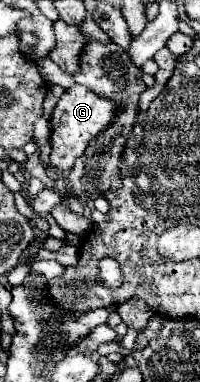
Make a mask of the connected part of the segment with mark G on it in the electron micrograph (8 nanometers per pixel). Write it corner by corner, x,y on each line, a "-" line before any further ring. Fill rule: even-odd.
74,84
72,88
68,88
60,96
60,102
54,108
54,114
50,120
50,130
52,130
52,134
50,134
50,144
52,144
50,160
52,160
52,166
62,170
62,172
68,172
74,166
74,160
84,154
90,140
110,126
110,122
114,118
112,108
114,108
114,104
110,100
96,96
86,86

